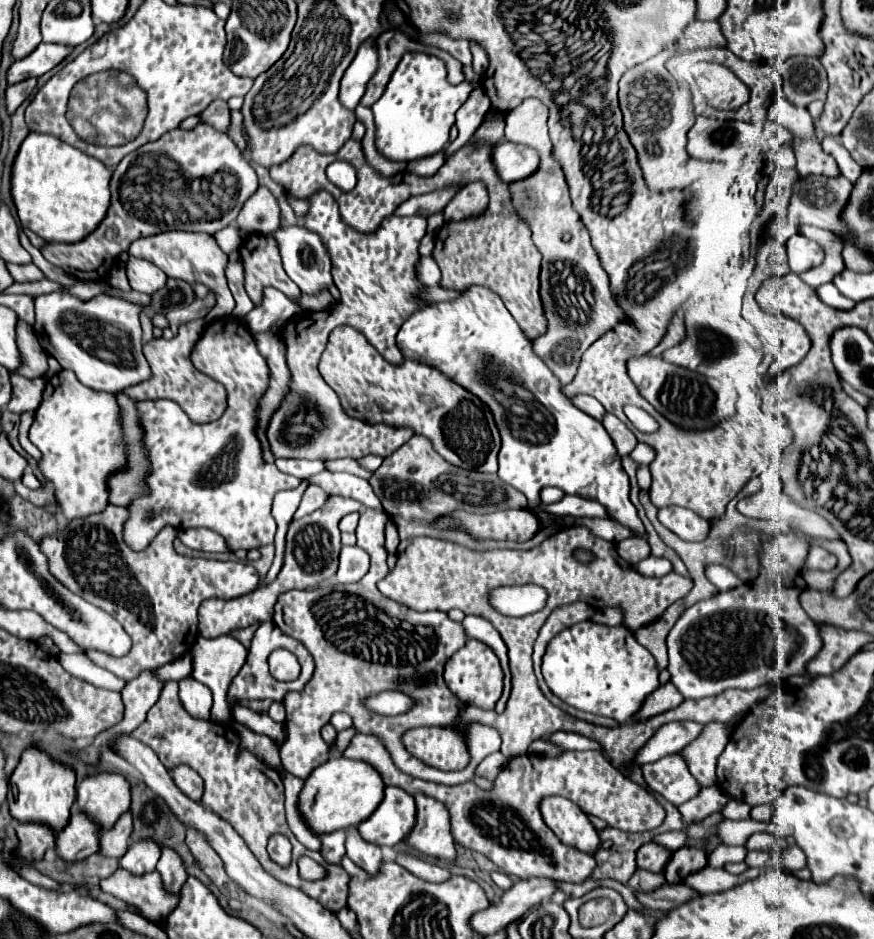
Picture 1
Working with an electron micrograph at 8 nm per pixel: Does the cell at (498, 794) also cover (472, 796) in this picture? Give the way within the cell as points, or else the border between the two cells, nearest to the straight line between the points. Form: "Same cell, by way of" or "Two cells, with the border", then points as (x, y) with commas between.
Same cell, by way of (485, 797)

